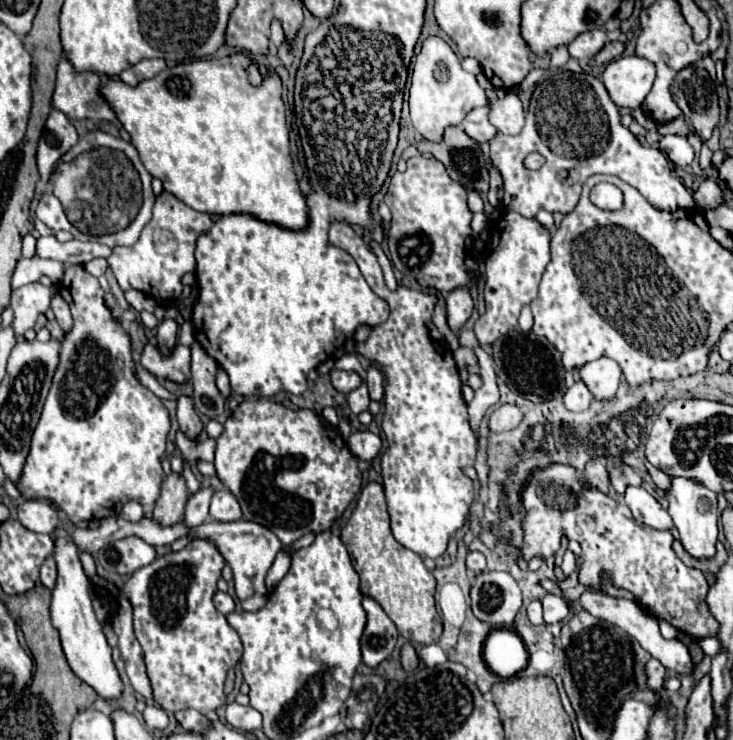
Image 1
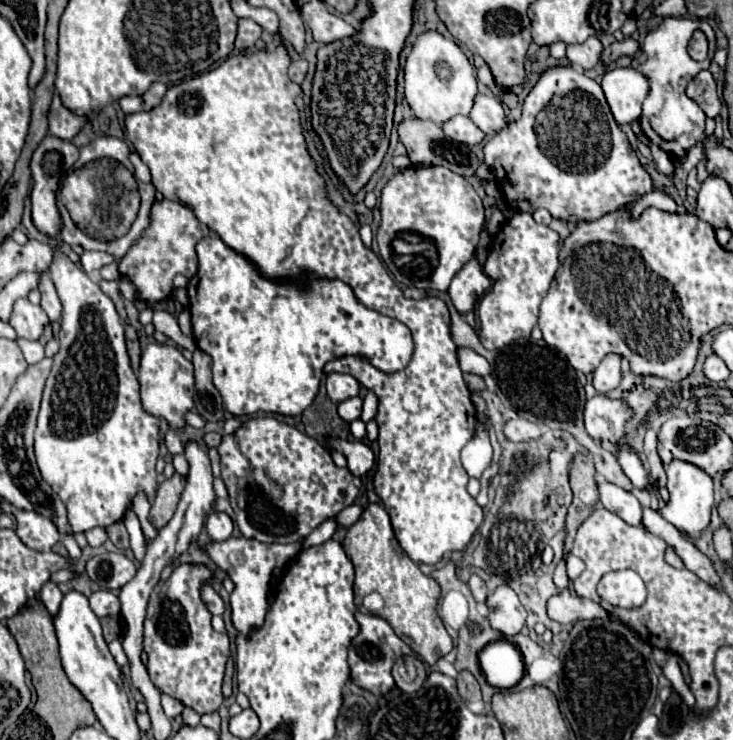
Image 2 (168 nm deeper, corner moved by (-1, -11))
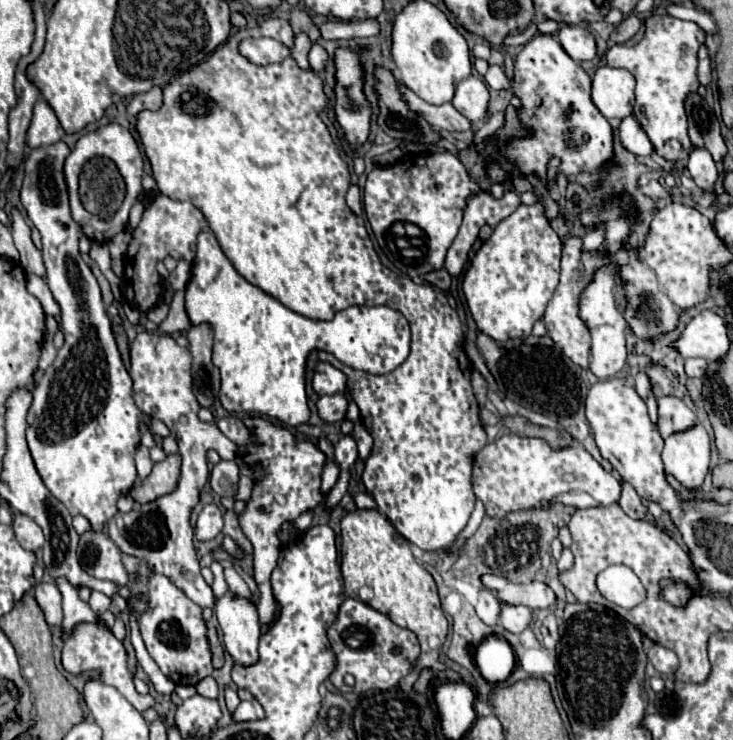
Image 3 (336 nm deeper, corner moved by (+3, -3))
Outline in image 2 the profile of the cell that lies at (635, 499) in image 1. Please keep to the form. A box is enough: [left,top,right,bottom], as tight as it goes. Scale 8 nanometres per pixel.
[596,477,642,527]

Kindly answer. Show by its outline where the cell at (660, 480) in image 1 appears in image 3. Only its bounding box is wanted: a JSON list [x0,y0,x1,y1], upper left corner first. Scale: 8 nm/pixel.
[634,373,656,423]

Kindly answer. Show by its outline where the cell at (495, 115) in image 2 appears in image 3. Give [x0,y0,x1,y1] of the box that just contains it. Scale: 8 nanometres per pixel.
[452,77,490,123]

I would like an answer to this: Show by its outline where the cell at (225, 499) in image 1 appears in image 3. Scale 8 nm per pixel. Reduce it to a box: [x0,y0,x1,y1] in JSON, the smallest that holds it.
[194,505,224,541]

